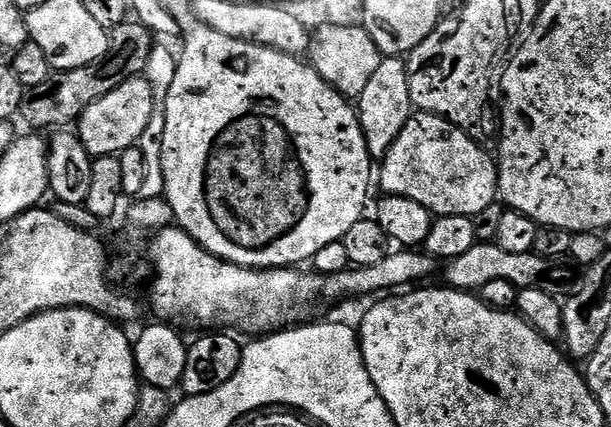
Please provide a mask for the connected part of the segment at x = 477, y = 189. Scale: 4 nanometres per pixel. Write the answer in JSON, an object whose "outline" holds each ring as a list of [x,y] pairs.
{"outline":[[[425,113],[411,114],[408,125],[404,125],[404,129],[400,129],[400,137],[396,137],[396,141],[392,141],[392,149],[388,149],[388,153],[380,161],[379,169],[376,171],[376,179],[382,182],[382,191],[387,195],[395,195],[396,197],[412,197],[412,201],[420,201],[420,205],[424,205],[424,209],[428,209],[431,215],[441,217],[444,215],[469,215],[473,217],[476,213],[480,213],[480,209],[488,209],[488,205],[492,205],[499,198],[498,193],[498,168],[495,160],[490,159],[473,143],[471,136],[465,131],[461,131],[455,123],[450,123],[447,119],[442,119],[438,115],[427,115]]]}

